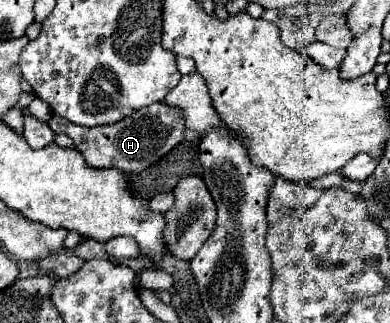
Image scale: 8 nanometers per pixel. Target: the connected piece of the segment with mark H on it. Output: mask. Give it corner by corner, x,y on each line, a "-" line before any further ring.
164,102
140,108
138,112
132,112
130,116
122,118
116,124
106,126
76,126
68,120
62,120
62,116
52,116
48,122
54,132
68,134
74,140
74,146
84,154
86,162
94,168
120,168
124,172
142,172
154,162
158,162
162,156
166,156
174,146
178,146
184,140
186,134
186,120
182,116
180,108
170,108

